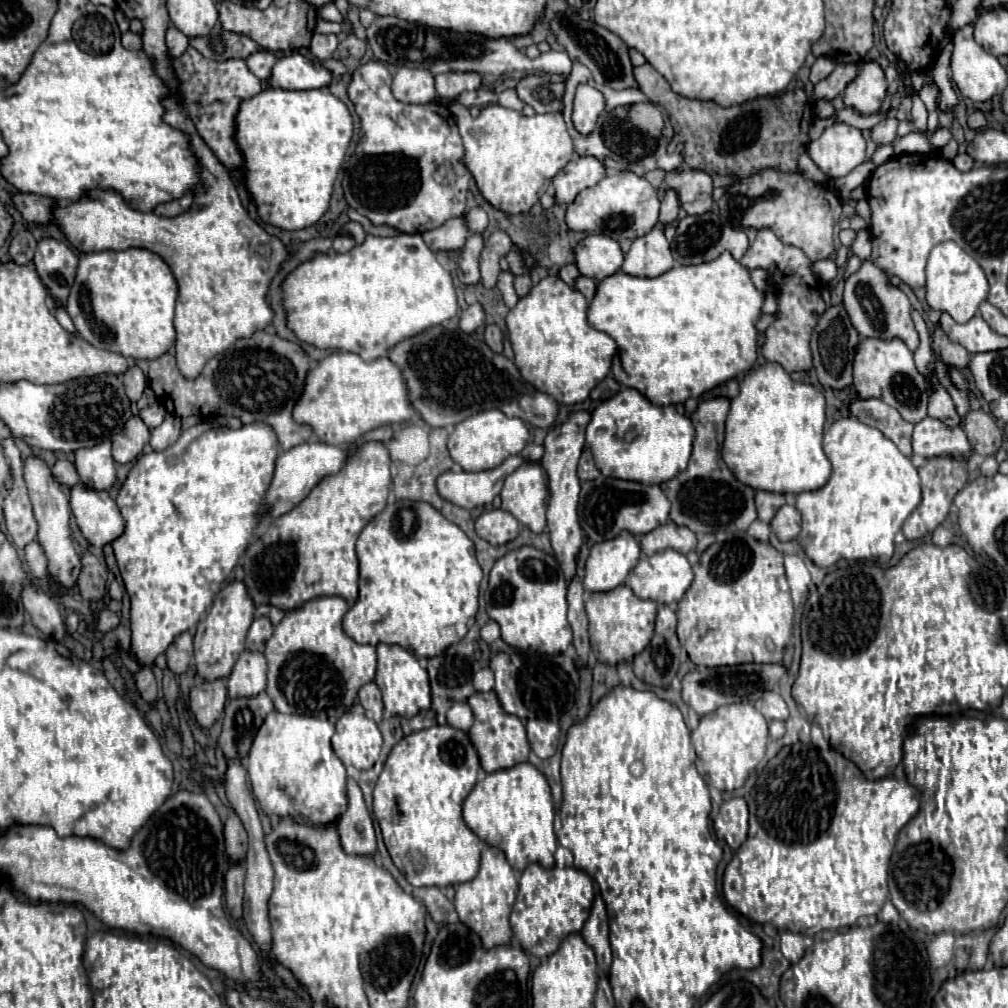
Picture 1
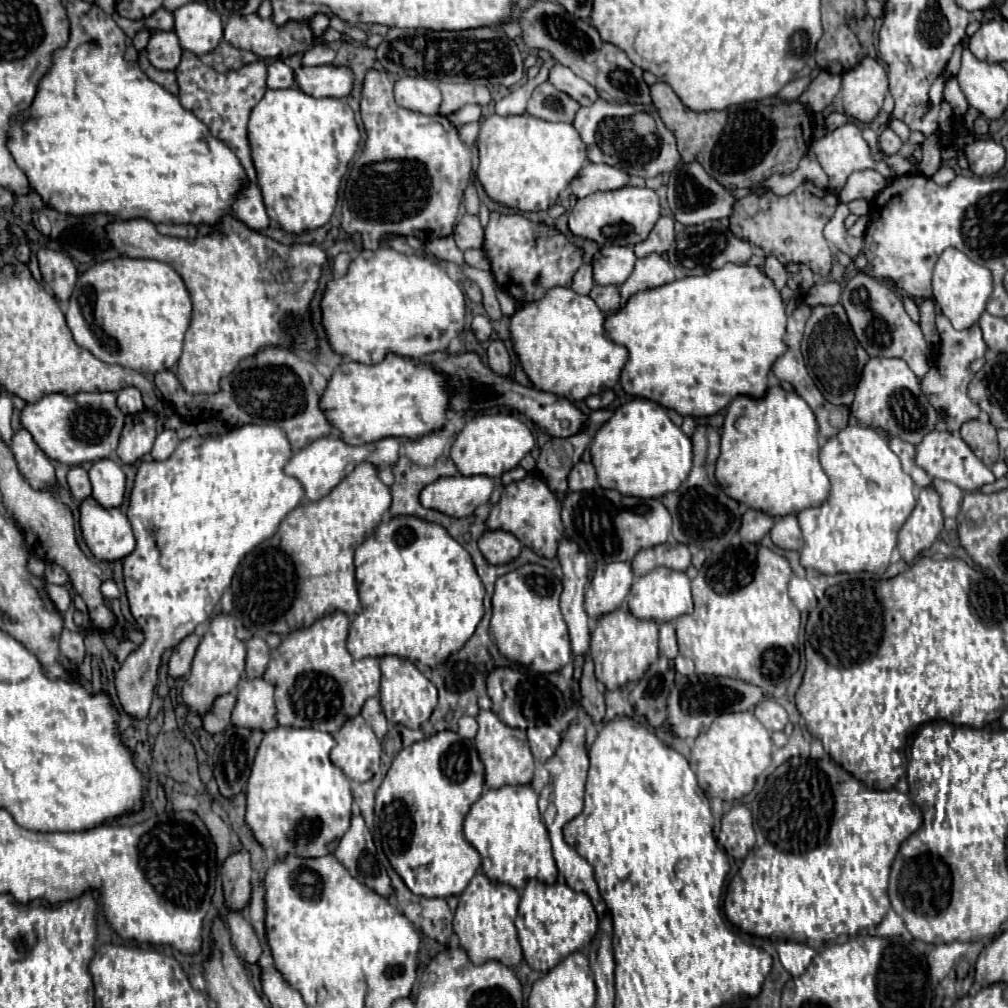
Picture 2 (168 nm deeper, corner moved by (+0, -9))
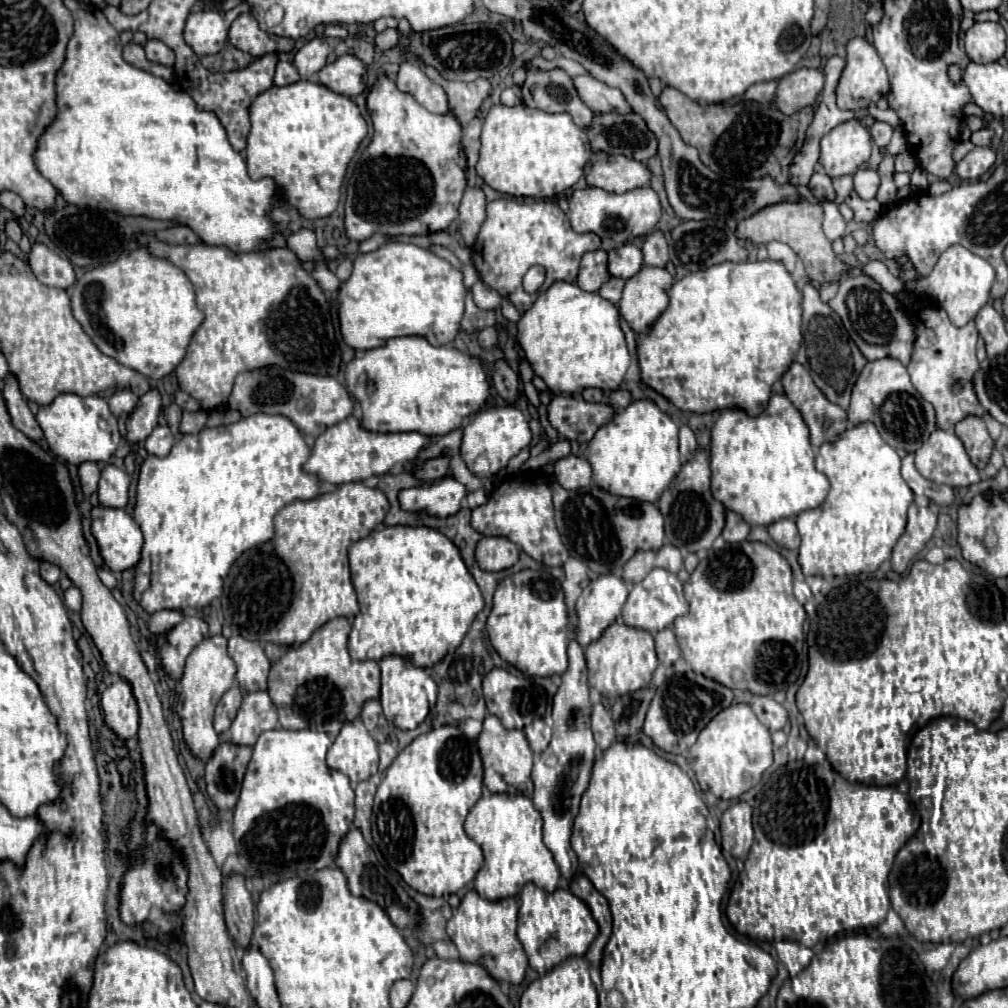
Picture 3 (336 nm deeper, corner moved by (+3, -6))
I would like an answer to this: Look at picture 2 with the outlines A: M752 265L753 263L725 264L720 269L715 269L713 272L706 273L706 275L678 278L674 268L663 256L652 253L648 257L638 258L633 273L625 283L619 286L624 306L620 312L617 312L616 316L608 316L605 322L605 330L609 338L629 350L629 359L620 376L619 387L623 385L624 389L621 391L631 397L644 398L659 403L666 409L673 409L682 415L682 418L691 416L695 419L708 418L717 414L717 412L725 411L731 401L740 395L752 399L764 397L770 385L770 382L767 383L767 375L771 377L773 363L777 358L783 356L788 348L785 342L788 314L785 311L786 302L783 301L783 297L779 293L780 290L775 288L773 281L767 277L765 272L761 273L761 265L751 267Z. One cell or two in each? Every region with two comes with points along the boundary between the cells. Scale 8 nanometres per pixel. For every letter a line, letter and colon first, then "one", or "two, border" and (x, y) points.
A: two, border (677, 277), (671, 282), (640, 290), (624, 302)

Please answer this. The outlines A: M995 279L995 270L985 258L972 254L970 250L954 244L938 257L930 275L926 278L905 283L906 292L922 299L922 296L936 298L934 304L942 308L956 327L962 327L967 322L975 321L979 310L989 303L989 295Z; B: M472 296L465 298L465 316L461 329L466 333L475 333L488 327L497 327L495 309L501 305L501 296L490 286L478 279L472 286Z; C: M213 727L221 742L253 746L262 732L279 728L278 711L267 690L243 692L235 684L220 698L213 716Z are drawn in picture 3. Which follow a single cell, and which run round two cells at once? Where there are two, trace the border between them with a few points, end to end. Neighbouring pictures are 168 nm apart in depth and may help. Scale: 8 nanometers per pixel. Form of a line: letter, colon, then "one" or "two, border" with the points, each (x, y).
A: one
B: two, border (472, 296), (472, 300), (479, 307), (494, 310)
C: two, border (244, 692), (240, 705), (229, 726), (219, 735)

